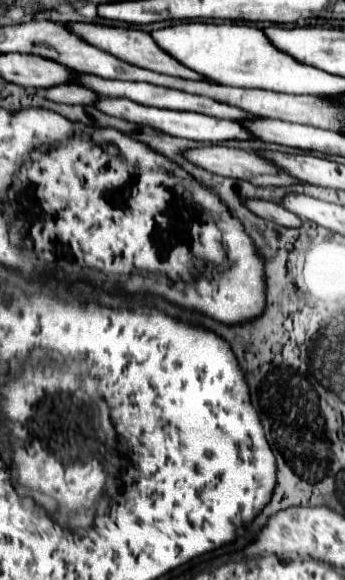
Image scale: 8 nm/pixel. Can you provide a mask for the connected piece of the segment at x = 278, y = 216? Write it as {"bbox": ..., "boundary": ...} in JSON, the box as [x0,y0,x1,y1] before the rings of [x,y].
{"bbox":[243,198,301,226],"boundary":[[[253,198],[245,200],[243,204],[253,214],[257,214],[257,216],[261,216],[265,220],[271,220],[275,224],[281,224],[281,226],[301,226],[301,220],[295,214],[287,212],[281,204],[267,202],[267,200],[253,200]]]}

